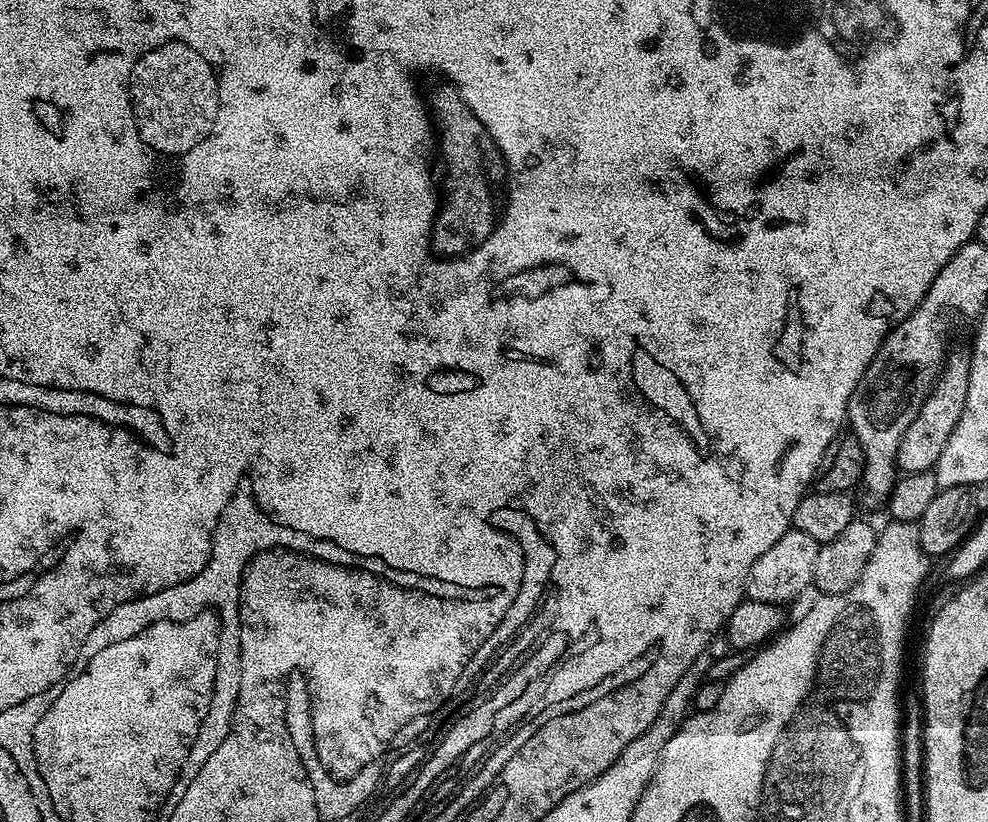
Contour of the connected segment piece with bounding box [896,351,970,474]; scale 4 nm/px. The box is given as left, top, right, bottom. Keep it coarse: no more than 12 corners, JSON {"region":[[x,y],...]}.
{"region":[[967,351],[947,353],[900,439],[901,473],[935,469],[966,406]]}

